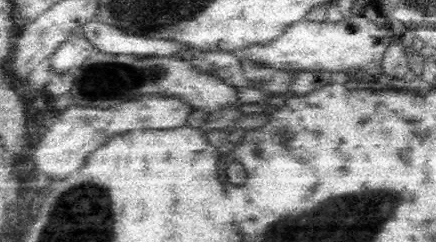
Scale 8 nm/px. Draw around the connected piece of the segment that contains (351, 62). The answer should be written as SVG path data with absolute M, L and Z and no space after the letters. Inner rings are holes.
M365 16L338 22L319 22L303 18L290 22L279 34L266 41L252 42L240 50L237 49L237 60L241 65L251 65L260 70L274 72L331 72L360 67L369 73L378 73L378 62L388 43L389 28L380 26Z

